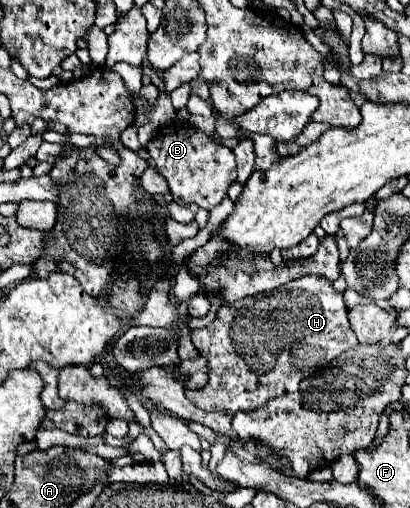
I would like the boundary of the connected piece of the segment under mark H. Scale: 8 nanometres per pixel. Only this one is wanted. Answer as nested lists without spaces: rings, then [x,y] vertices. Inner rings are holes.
[[[303,276],[271,292],[261,292],[241,302],[221,306],[215,322],[193,330],[191,340],[195,348],[207,358],[209,380],[201,390],[187,390],[187,398],[201,410],[209,412],[253,412],[275,396],[295,392],[301,380],[325,368],[333,358],[357,344],[357,338],[347,320],[347,306],[343,292],[335,290],[327,278]]]

